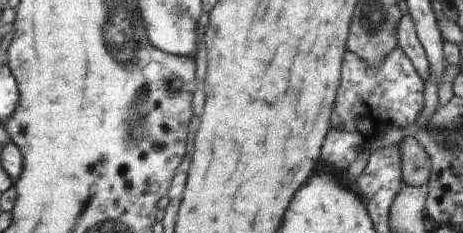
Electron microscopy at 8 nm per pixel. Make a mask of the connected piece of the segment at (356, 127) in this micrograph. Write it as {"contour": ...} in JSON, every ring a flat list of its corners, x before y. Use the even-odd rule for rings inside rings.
{"contour":[[397,46,392,53,376,68,368,67,356,54,351,51,343,58,343,74,341,84,337,88,337,98,331,116,331,128,325,138,321,150,321,162,331,166,331,172,345,170,357,158,358,154,368,145,380,139,385,128,407,128,413,125,424,107,424,80,417,74,410,58,405,56]]}

